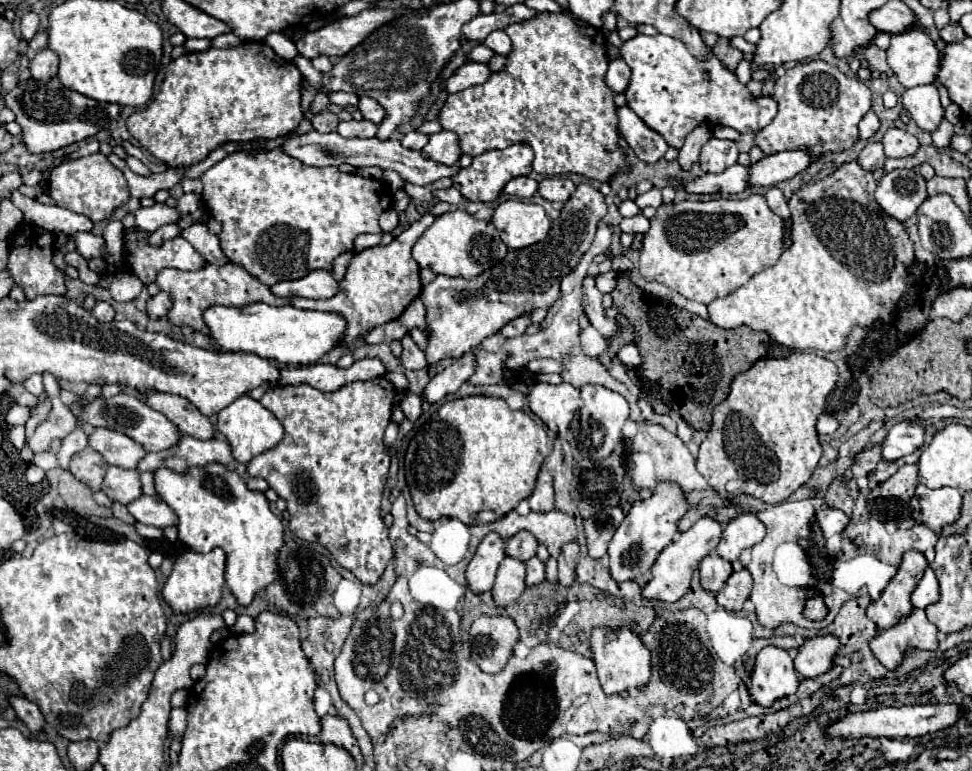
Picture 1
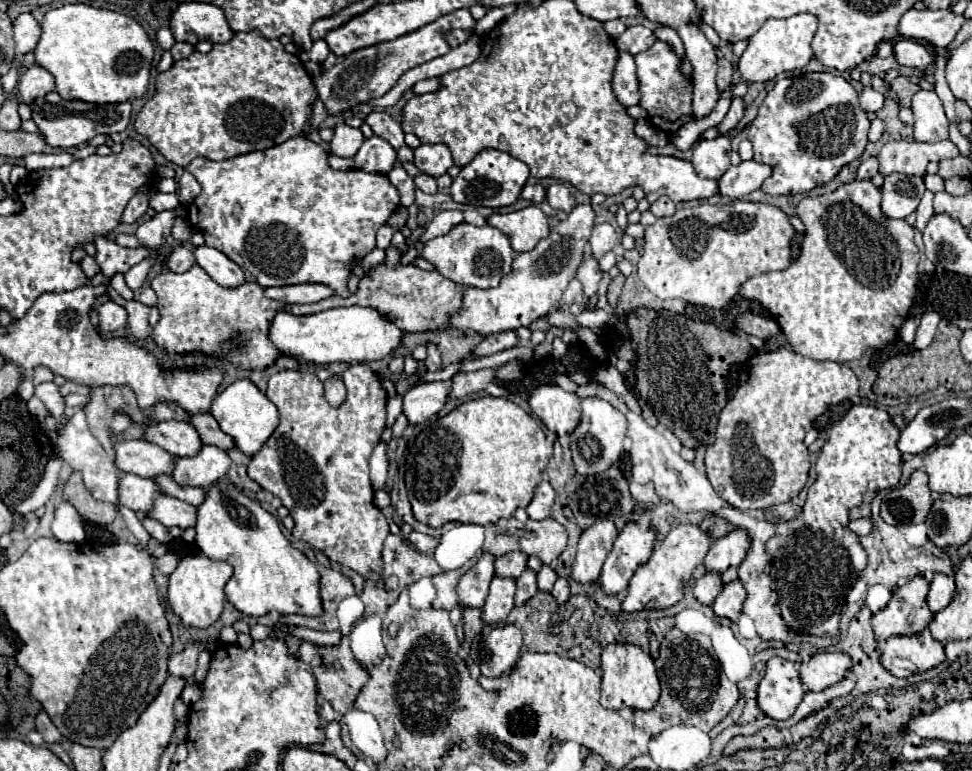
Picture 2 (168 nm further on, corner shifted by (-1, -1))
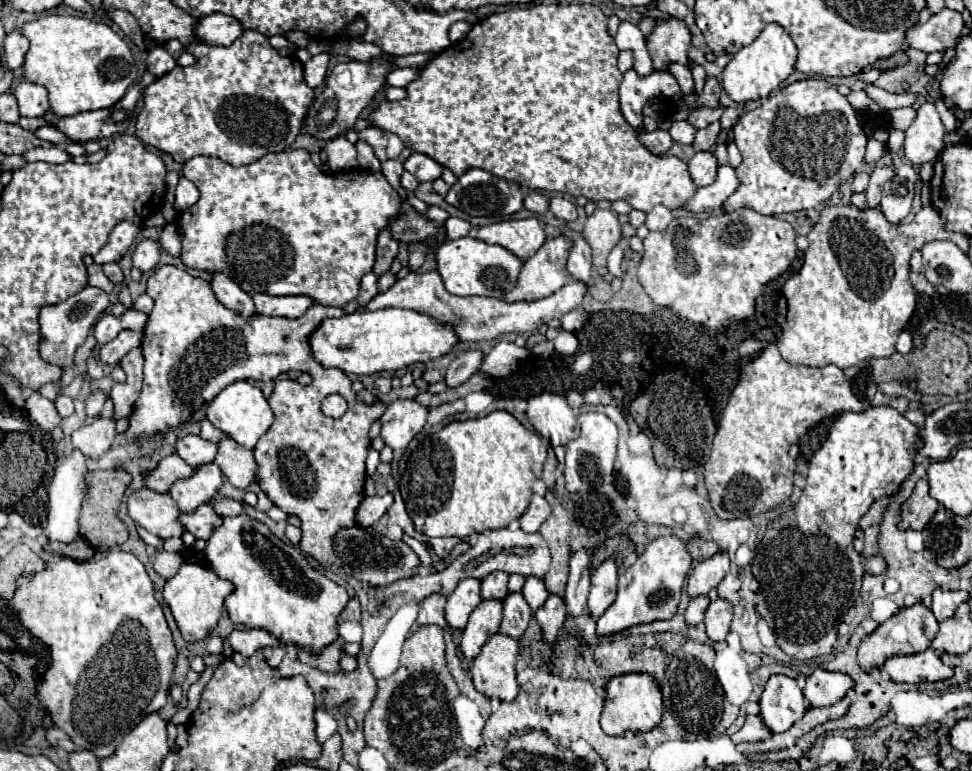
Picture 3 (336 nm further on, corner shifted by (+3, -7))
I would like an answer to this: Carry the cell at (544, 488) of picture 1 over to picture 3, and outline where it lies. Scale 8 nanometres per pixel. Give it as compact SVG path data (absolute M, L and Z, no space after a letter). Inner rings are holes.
M533 495L529 509L527 509L527 511L521 515L521 519L519 519L521 529L523 529L525 533L537 533L539 527L541 527L541 523L549 517L549 513L551 513L551 507L549 507L549 503L545 501L545 497Z

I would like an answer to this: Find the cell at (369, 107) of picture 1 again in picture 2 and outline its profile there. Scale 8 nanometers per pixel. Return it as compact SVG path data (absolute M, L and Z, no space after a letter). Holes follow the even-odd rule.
M371 111L371 113L367 115L365 123L373 129L373 133L375 133L377 137L383 137L383 139L389 141L395 149L399 149L399 147L405 143L405 141L403 141L405 133L403 133L403 129L401 129L401 123L397 123L389 113L385 113L385 111Z

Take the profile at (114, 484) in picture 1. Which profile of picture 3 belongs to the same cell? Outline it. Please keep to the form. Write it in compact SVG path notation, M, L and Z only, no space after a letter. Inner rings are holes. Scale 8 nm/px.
M141 489L127 499L127 505L131 519L161 539L181 537L187 531L179 521L179 507L167 493Z

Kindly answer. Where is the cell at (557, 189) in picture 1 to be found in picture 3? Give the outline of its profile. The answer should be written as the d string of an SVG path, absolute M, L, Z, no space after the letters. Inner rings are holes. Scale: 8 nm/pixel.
M553 197L551 203L549 203L549 211L557 219L563 219L567 223L577 219L577 205L571 199L567 199L567 197Z

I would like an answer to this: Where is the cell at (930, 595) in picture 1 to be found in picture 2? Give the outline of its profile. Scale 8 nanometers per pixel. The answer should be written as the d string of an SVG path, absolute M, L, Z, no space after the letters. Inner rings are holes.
M935 573L933 581L929 585L929 593L927 593L929 609L933 613L945 609L951 603L951 599L953 599L953 589L955 589L955 585L953 585L953 579L949 575Z

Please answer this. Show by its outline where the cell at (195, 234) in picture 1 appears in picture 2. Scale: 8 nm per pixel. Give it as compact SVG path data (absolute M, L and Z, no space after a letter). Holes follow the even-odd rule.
M201 245L195 249L195 257L197 263L211 275L211 279L223 287L239 287L245 281L241 267L237 267L237 263L233 263L225 253L217 251L215 247Z

